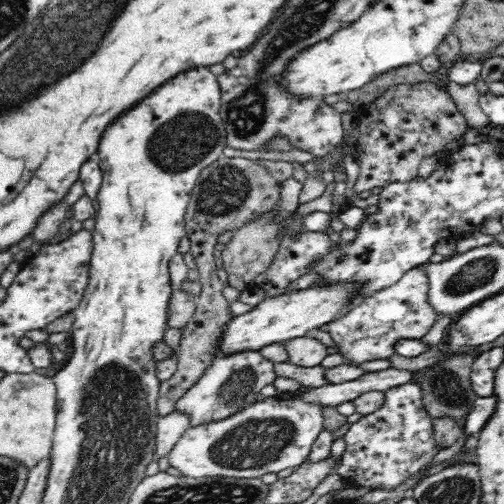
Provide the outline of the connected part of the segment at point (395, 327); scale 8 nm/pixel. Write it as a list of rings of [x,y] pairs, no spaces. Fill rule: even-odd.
[[[425,264],[417,266],[406,272],[394,286],[365,298],[358,306],[326,324],[325,328],[338,345],[338,352],[345,354],[350,363],[385,359],[395,353],[395,342],[400,339],[418,340],[430,330],[437,314],[431,311],[426,302],[428,289]]]

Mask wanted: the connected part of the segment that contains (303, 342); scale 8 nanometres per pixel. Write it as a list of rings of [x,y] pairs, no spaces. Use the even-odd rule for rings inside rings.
[[[299,336],[283,343],[289,354],[289,361],[292,364],[303,367],[318,366],[328,356],[331,350],[318,339]]]

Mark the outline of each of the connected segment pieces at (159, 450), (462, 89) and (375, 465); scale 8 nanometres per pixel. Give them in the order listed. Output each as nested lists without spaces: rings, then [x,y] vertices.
[[[172,412],[159,417],[156,426],[156,448],[154,448],[154,461],[159,463],[169,456],[173,447],[178,443],[182,434],[190,428],[188,419],[179,412]]]
[[[450,81],[444,84],[444,90],[448,92],[460,112],[466,117],[468,126],[480,128],[489,123],[489,118],[480,106],[480,95],[474,84],[462,86]]]
[[[416,382],[391,386],[383,395],[382,406],[376,412],[351,419],[343,437],[346,448],[336,473],[348,487],[384,492],[397,490],[406,480],[428,468],[445,449],[435,440],[433,418],[421,401],[421,390]]]

